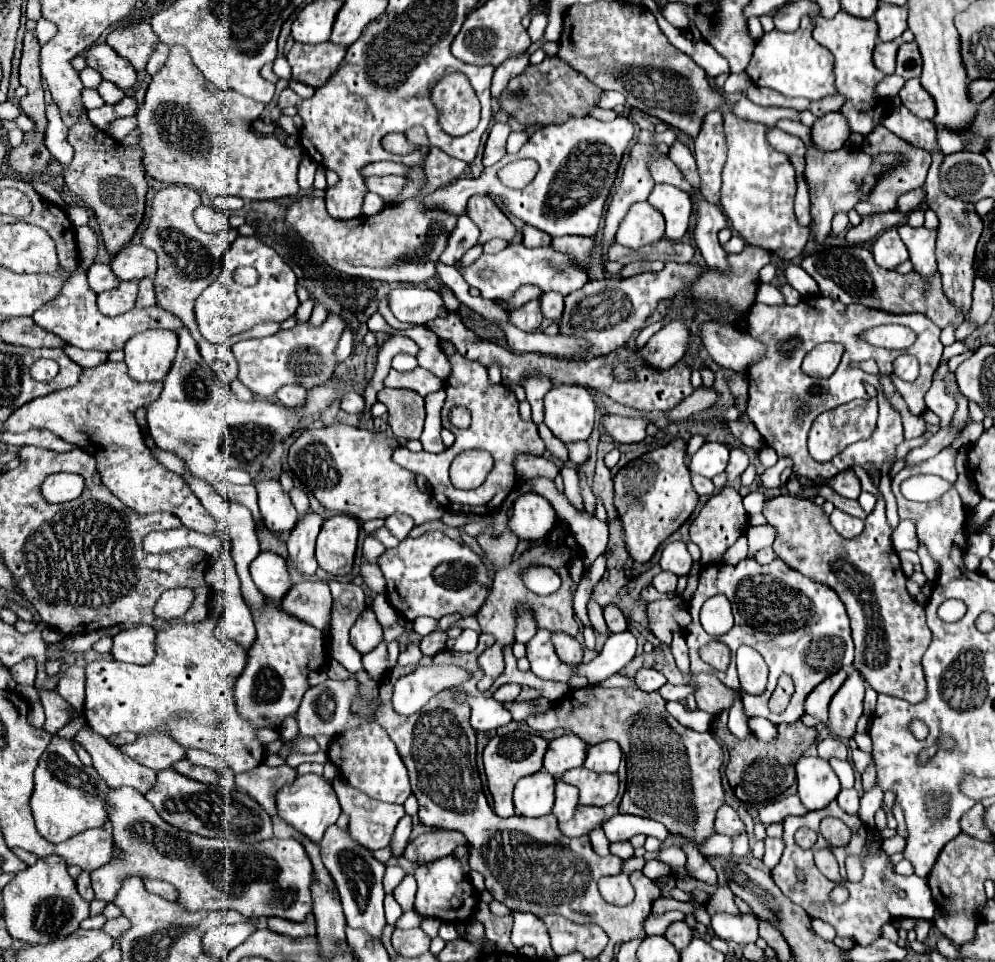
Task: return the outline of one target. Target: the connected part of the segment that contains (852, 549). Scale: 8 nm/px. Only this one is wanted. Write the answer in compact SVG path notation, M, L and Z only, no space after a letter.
M782 494L770 498L764 516L776 528L776 542L772 546L776 556L800 574L830 586L844 602L856 644L854 666L864 674L866 682L880 694L884 692L910 704L922 702L928 690L920 660L932 634L926 626L924 608L906 590L906 576L890 540L892 528L886 522L884 502L876 502L862 534L850 540L842 538L822 508L804 496Z

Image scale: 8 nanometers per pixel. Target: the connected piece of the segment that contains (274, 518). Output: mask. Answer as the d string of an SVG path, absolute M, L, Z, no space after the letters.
M262 480L256 484L258 490L258 504L264 526L274 534L282 534L284 538L298 522L296 508L292 506L290 498L282 492L280 484L274 480Z

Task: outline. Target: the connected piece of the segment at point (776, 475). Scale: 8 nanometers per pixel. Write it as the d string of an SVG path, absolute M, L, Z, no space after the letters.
M781 458L782 460L778 460L778 462L773 466L768 468L762 476L760 476L760 480L762 480L762 484L766 486L766 488L780 488L782 486L782 482L780 482L780 474L786 467L792 467L792 461L789 458Z

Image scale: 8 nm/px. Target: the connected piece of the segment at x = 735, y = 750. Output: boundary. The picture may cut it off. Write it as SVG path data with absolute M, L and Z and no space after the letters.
M728 712L718 714L712 720L710 730L716 734L716 738L720 738L730 754L728 766L726 766L726 778L730 782L730 786L734 788L734 794L738 800L742 802L766 802L772 800L774 796L782 794L786 788L790 788L796 780L796 772L794 772L794 764L798 762L798 758L816 742L818 732L814 728L808 728L802 724L802 720L794 722L794 724L780 724L778 726L778 740L772 744L766 744L762 740L758 740L756 736L750 736L746 740L738 740L726 726L728 720Z

